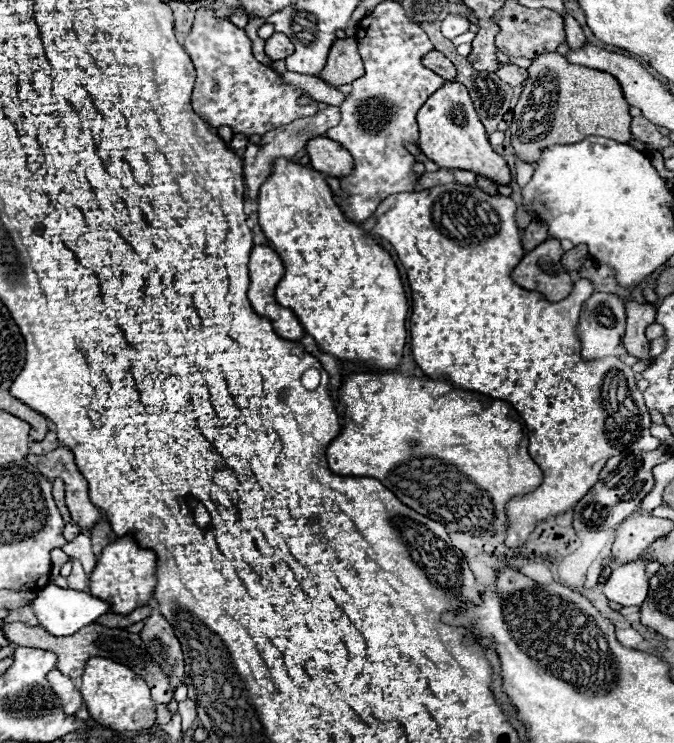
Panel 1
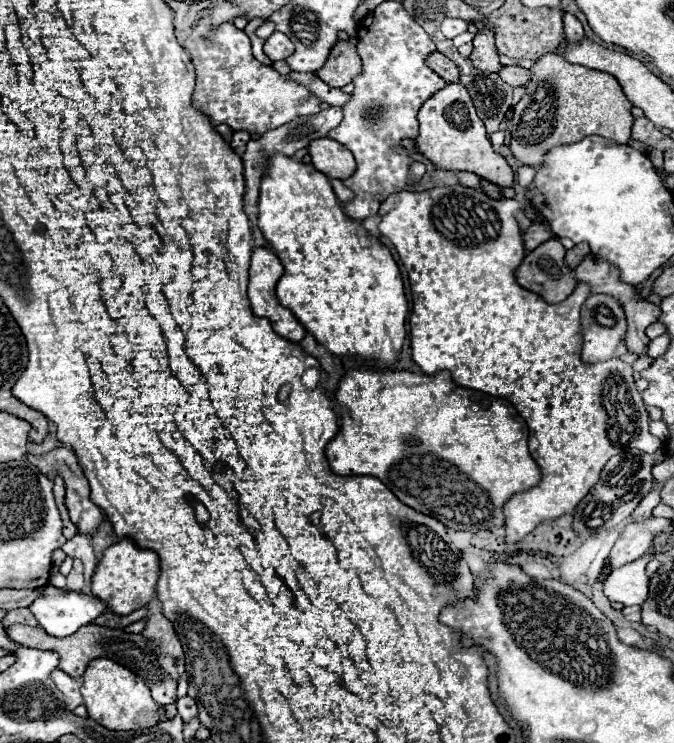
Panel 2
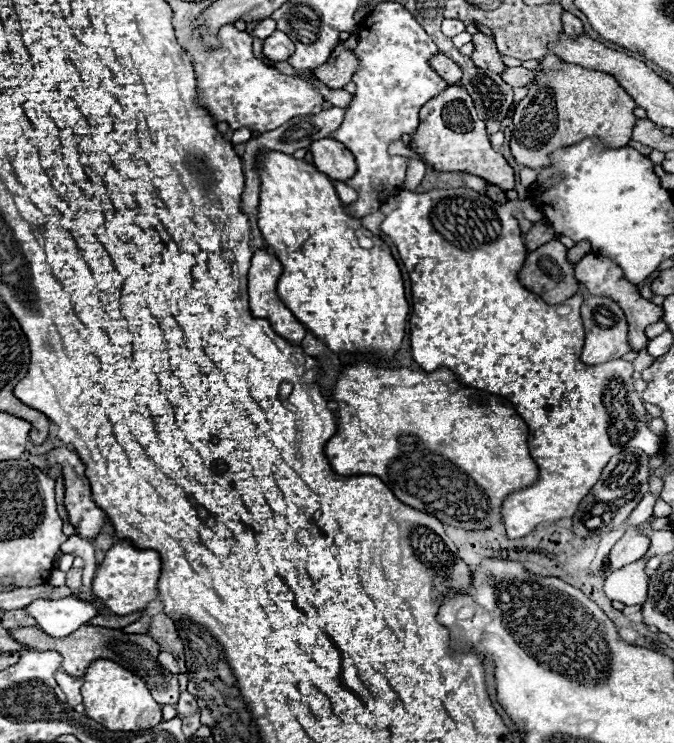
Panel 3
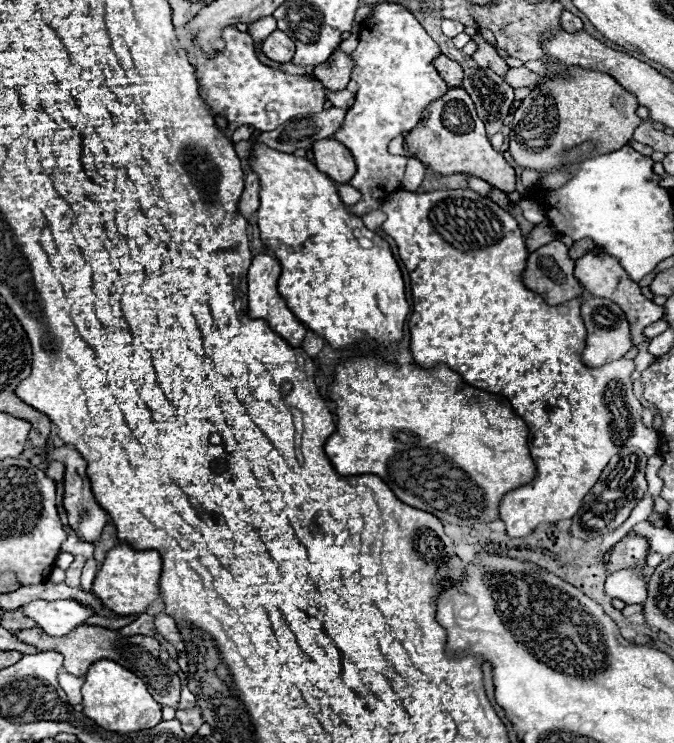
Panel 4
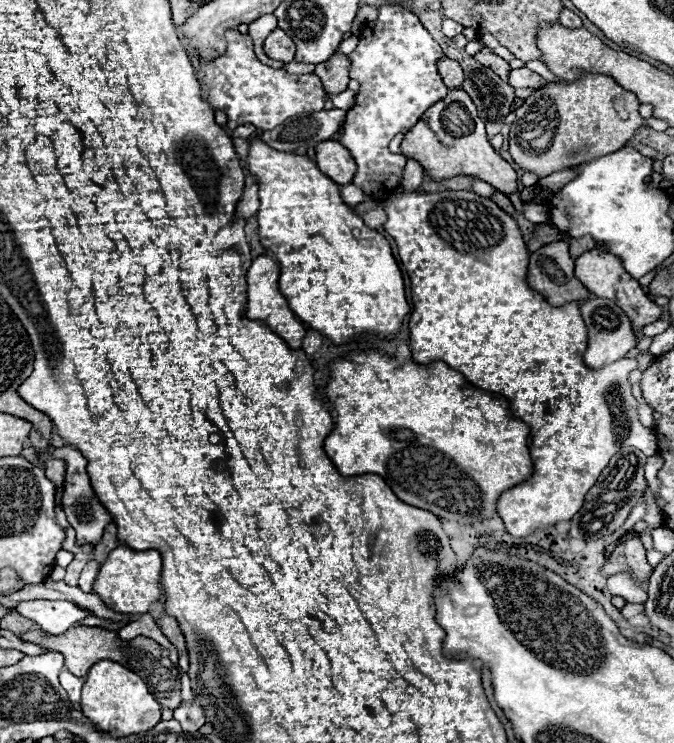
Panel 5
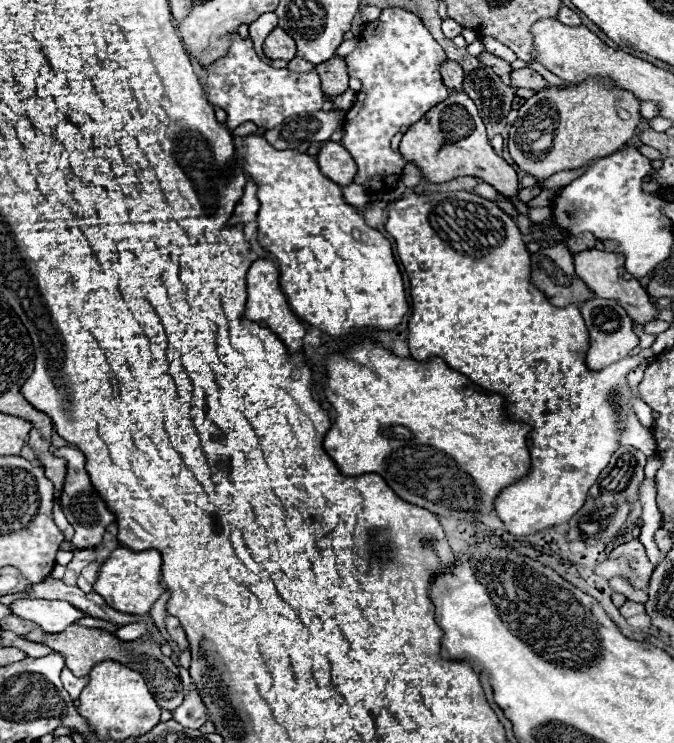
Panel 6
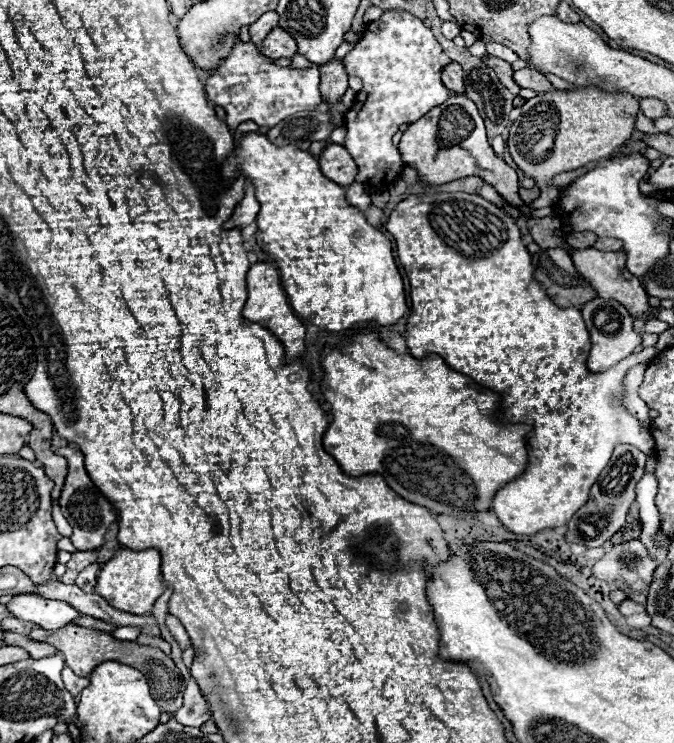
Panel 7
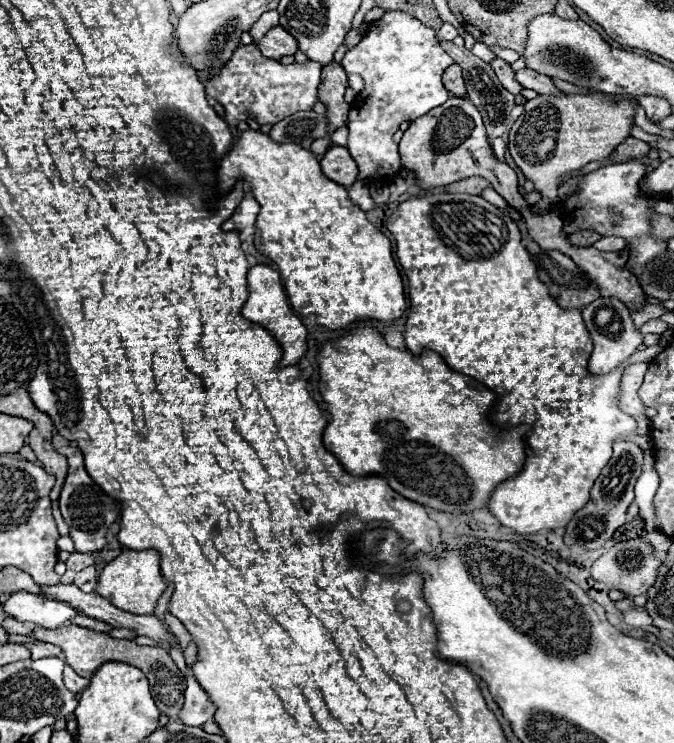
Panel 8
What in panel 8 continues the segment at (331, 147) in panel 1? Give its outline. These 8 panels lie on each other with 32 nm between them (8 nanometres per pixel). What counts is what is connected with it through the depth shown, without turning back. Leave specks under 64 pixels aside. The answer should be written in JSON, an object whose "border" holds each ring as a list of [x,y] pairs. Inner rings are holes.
{"border":[[[332,146],[324,154],[320,164],[322,164],[322,172],[330,180],[334,180],[346,188],[350,188],[352,184],[358,182],[358,166],[344,146]]]}

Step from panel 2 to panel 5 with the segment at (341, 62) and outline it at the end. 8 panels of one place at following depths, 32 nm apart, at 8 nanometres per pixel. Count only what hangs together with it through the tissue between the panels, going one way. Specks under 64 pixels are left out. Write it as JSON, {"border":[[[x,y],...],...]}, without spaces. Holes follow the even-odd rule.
{"border":[[[334,54],[328,62],[322,62],[320,66],[316,66],[316,76],[322,80],[322,86],[326,90],[326,94],[340,94],[348,88],[348,68],[350,62],[344,54]]]}

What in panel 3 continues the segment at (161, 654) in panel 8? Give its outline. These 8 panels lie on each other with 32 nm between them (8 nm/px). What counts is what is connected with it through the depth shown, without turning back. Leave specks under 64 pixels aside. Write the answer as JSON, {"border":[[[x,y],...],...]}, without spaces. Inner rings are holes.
{"border":[[[80,626],[80,630],[72,632],[70,636],[64,636],[64,638],[52,638],[48,636],[44,630],[40,628],[16,628],[16,630],[10,630],[10,634],[30,646],[30,648],[36,648],[36,650],[56,650],[62,654],[62,668],[70,674],[70,676],[84,676],[86,674],[86,668],[94,662],[94,660],[100,660],[100,658],[106,658],[106,660],[112,660],[124,668],[128,668],[130,672],[134,672],[136,676],[144,678],[144,682],[148,684],[154,700],[162,706],[170,704],[170,706],[176,706],[178,702],[178,676],[168,672],[160,662],[158,662],[158,654],[160,654],[160,646],[156,646],[156,640],[148,638],[146,634],[122,634],[122,630],[110,630],[110,628],[102,628],[102,626]]]}

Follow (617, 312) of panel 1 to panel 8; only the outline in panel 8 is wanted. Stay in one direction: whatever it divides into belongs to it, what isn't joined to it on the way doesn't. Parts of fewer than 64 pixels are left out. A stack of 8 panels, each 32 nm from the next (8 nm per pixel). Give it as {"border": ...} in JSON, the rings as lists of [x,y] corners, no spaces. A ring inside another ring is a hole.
{"border":[[[598,298],[582,310],[582,316],[584,316],[586,328],[590,330],[590,336],[594,340],[594,350],[592,350],[592,356],[588,362],[590,374],[596,374],[596,376],[610,374],[620,364],[624,364],[642,344],[644,336],[636,330],[634,322],[630,318],[630,310],[618,298]]]}

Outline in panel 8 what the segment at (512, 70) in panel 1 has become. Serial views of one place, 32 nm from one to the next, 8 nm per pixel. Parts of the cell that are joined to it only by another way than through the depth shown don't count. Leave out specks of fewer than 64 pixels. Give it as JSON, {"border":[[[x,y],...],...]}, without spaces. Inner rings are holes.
{"border":[[[522,68],[516,72],[516,80],[524,86],[524,88],[530,88],[530,90],[536,90],[538,94],[562,94],[562,90],[556,88],[556,84],[552,82],[550,76],[544,76],[544,74],[538,74],[534,70],[528,70],[528,68]]]}

